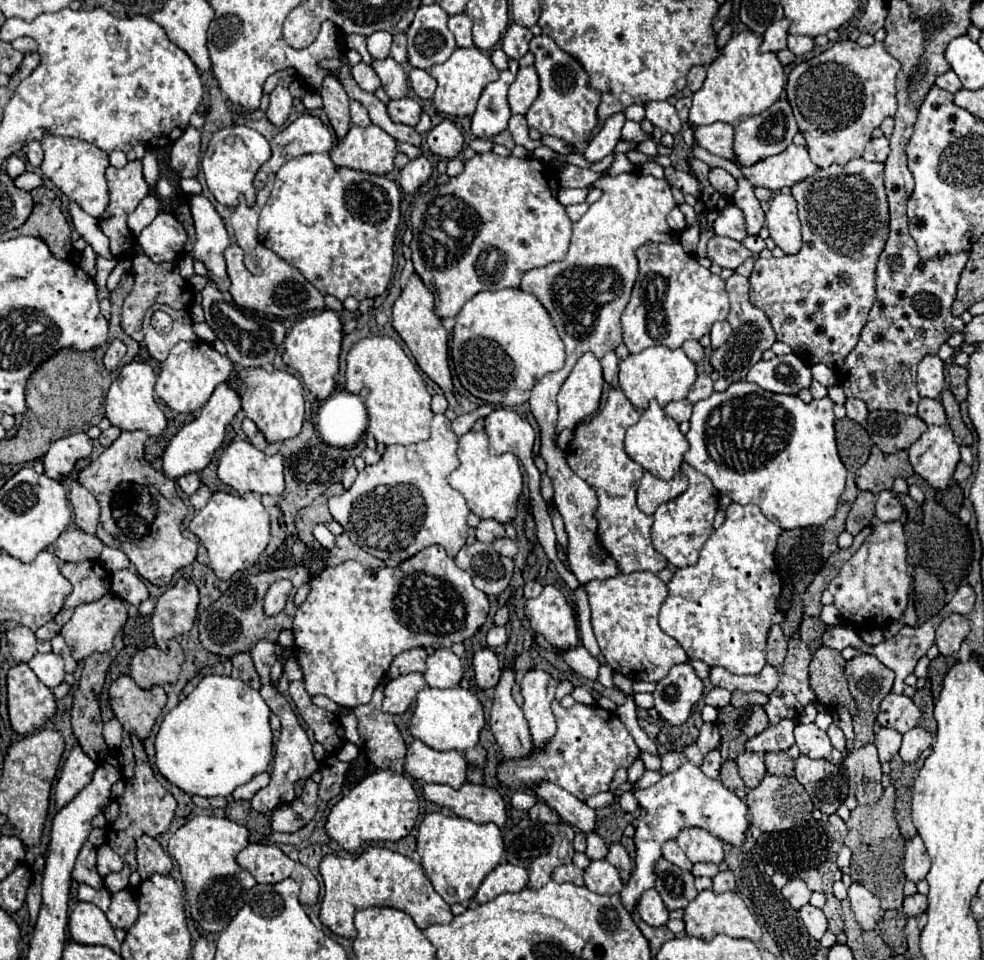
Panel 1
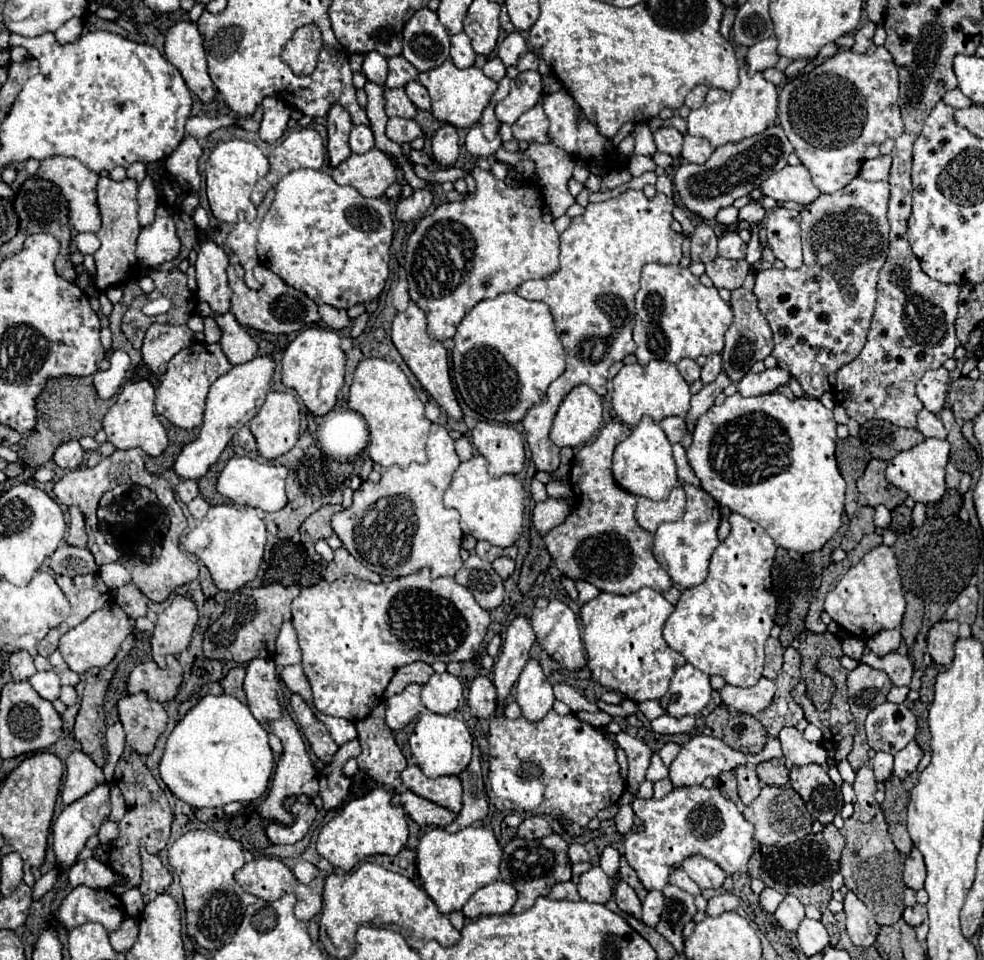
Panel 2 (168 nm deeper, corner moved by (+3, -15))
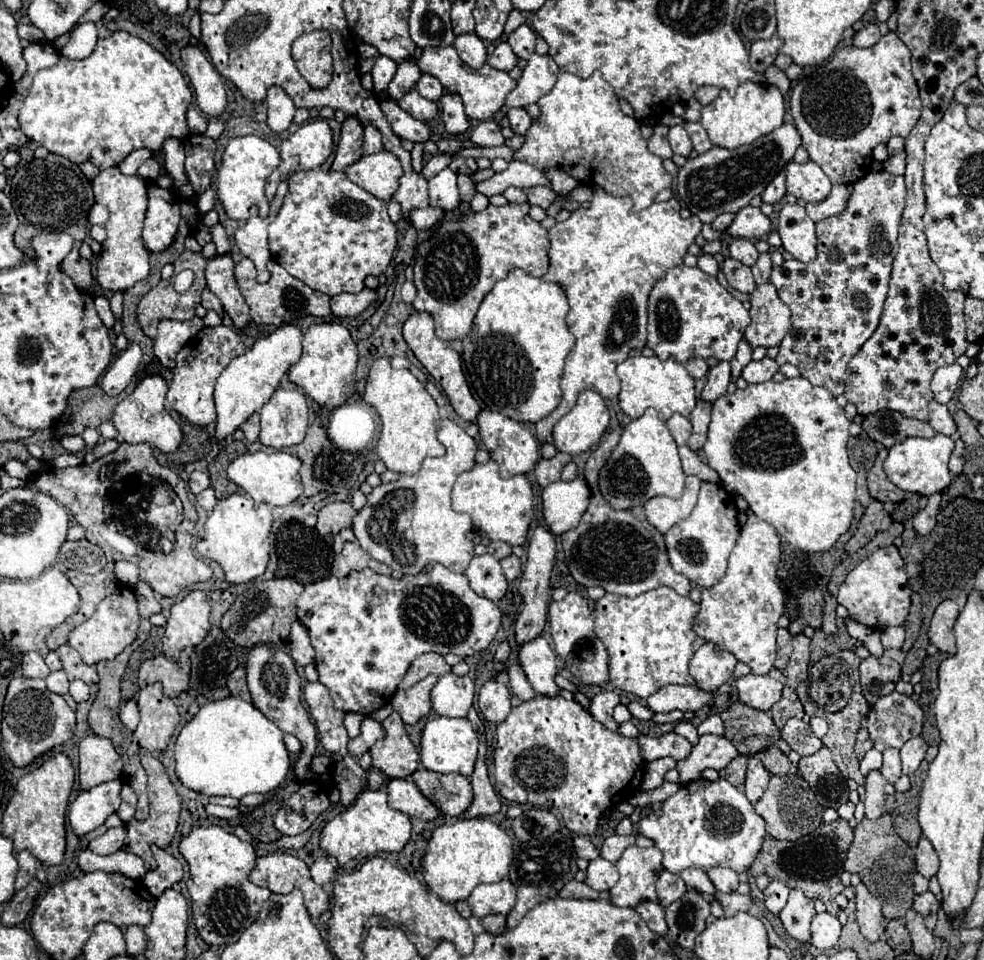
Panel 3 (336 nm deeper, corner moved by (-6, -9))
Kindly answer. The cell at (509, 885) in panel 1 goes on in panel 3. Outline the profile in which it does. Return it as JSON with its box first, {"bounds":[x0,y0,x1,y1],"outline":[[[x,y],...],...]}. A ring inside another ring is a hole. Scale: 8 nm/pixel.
{"bounds":[467,878,515,918],"outline":[[[509,878],[495,884],[479,884],[467,902],[477,918],[487,914],[507,914],[515,906],[515,888]]]}

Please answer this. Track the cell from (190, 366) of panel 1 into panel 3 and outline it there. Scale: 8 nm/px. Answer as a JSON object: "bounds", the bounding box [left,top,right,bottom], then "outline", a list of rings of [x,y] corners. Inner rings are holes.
{"bounds":[167,324,245,426],"outline":[[[221,324],[215,328],[203,328],[187,346],[183,346],[183,350],[179,350],[177,354],[177,364],[171,370],[173,378],[169,384],[169,392],[167,392],[167,402],[173,406],[173,410],[177,410],[183,418],[187,418],[191,424],[197,426],[207,426],[211,422],[215,422],[215,404],[213,404],[213,386],[215,380],[219,378],[219,374],[225,370],[225,366],[241,356],[245,352],[245,344],[239,338],[239,334]]]}

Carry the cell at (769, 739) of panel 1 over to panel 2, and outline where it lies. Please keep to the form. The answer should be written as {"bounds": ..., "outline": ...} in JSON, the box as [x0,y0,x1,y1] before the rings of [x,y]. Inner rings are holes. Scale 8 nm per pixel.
{"bounds":[670,734,784,786],"outline":[[[696,734],[692,736],[692,740],[688,744],[682,746],[682,750],[678,752],[676,760],[670,766],[670,780],[674,786],[692,786],[692,784],[702,784],[704,778],[708,776],[718,776],[722,772],[734,770],[740,764],[752,764],[758,766],[760,762],[772,760],[772,758],[784,758],[782,748],[780,748],[780,740],[778,738],[768,738],[766,746],[762,752],[758,754],[746,754],[746,752],[736,752],[732,750],[728,744],[724,744],[720,738],[714,736],[704,736],[704,734]]]}

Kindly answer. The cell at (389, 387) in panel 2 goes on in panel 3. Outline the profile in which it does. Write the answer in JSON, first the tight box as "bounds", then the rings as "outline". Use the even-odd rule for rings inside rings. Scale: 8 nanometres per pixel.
{"bounds":[363,358,445,474],"outline":[[[387,358],[375,360],[367,376],[363,398],[379,412],[381,418],[381,434],[375,452],[387,470],[397,474],[415,474],[421,468],[423,458],[445,454],[443,444],[437,440],[437,430],[441,424],[439,406],[409,370],[391,368]]]}

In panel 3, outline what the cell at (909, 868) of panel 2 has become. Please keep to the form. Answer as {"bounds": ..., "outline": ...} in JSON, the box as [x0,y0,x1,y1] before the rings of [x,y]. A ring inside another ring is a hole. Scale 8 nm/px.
{"bounds":[915,838,939,878],"outline":[[[921,838],[917,848],[915,848],[915,862],[917,862],[917,870],[925,876],[931,878],[937,874],[939,870],[939,860],[937,860],[937,852],[931,846],[931,842],[927,838]]]}

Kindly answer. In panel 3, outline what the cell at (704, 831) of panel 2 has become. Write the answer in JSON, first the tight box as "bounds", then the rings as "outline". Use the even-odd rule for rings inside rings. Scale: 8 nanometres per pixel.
{"bounds":[637,778,765,874],"outline":[[[705,778],[687,782],[677,794],[663,802],[661,810],[657,820],[643,818],[637,824],[637,832],[655,840],[655,846],[663,850],[663,868],[673,874],[691,866],[705,872],[715,866],[745,872],[761,850],[765,820],[755,812],[747,796],[725,778],[719,778],[717,782]]]}

